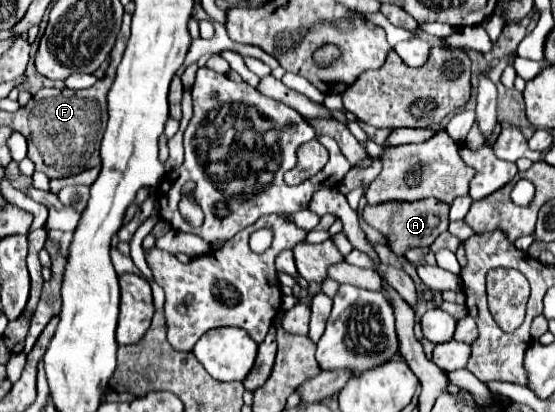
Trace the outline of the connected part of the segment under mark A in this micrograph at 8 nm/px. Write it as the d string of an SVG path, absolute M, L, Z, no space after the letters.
M419 199L413 203L381 203L381 205L365 205L363 219L377 231L381 231L387 239L389 249L403 257L407 249L413 247L431 247L435 237L443 233L449 225L449 205L439 199Z

